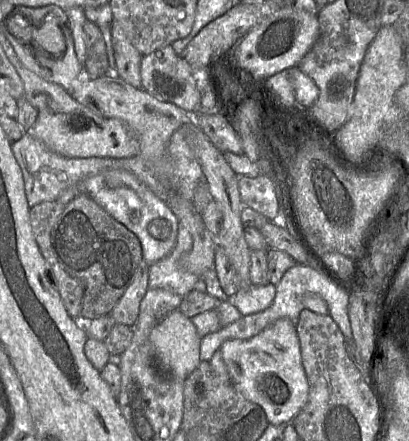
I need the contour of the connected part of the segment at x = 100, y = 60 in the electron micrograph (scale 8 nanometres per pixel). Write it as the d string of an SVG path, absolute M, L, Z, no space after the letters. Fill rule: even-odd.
M88 19L83 26L86 43L86 61L84 66L90 78L107 76L110 65L106 50L106 43L99 27Z

